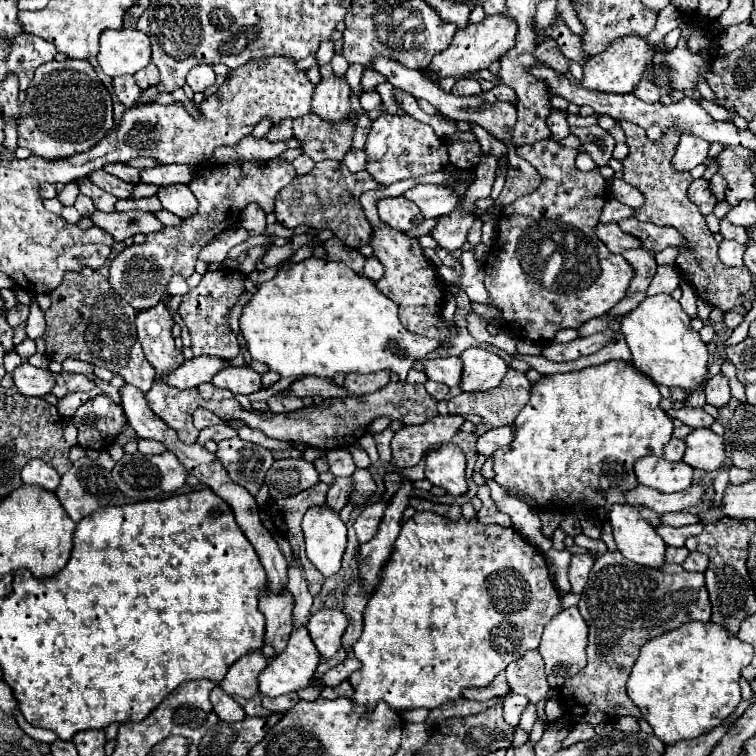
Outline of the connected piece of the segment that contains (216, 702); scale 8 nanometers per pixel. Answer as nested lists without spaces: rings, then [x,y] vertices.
[[[216,686],[210,692],[210,702],[212,702],[218,718],[224,722],[238,722],[238,720],[244,720],[244,716],[246,716],[242,706],[234,698],[230,698],[220,686]]]

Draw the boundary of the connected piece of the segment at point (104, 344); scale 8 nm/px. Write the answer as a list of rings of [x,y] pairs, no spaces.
[[[98,270],[84,278],[80,272],[70,272],[70,282],[62,282],[60,288],[50,292],[52,306],[46,312],[46,356],[56,362],[76,358],[88,364],[118,372],[124,380],[144,394],[154,384],[154,370],[144,358],[142,346],[136,336],[136,312],[132,306],[112,290],[108,278]]]

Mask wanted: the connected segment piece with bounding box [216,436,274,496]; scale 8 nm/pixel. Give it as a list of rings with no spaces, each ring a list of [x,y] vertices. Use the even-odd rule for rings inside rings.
[[[238,436],[218,442],[216,458],[222,462],[228,476],[236,484],[244,486],[252,496],[258,494],[268,468],[274,464],[270,450],[252,442],[244,442]]]

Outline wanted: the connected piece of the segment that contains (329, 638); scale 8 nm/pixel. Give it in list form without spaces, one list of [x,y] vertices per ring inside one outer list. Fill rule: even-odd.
[[[318,610],[308,620],[308,630],[314,640],[314,646],[320,652],[320,658],[330,660],[342,646],[342,634],[348,626],[348,620],[340,610]]]

